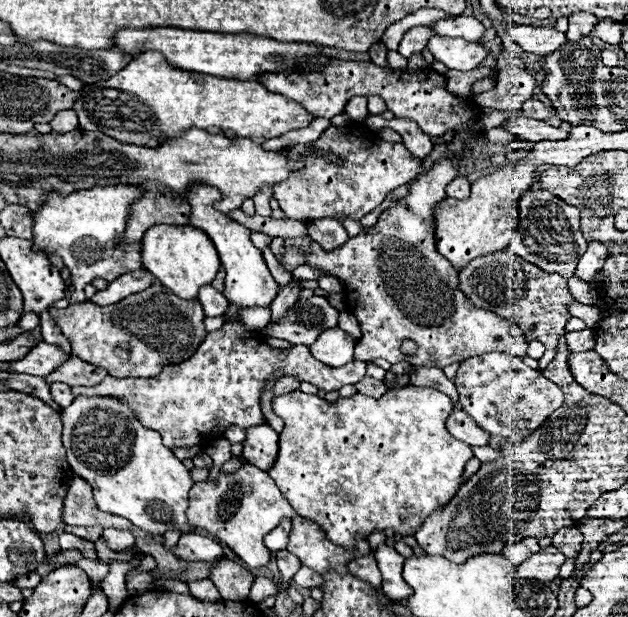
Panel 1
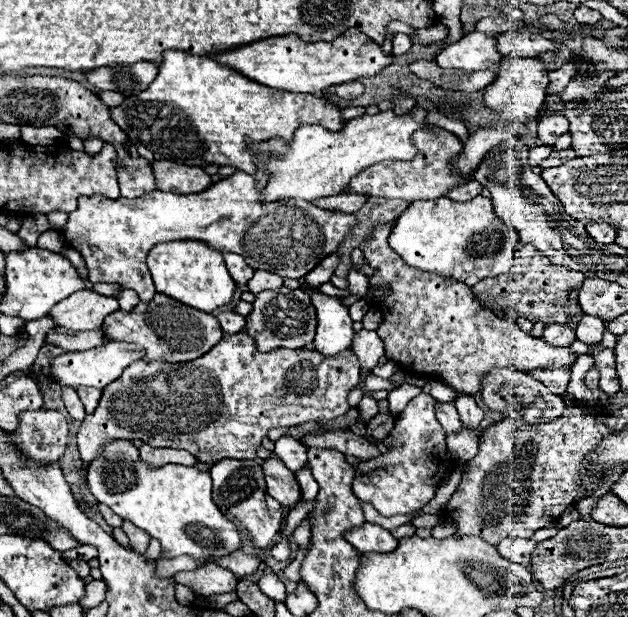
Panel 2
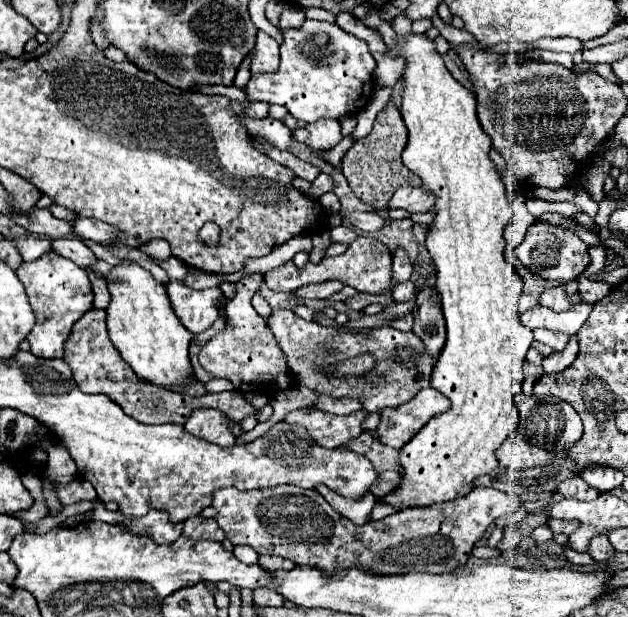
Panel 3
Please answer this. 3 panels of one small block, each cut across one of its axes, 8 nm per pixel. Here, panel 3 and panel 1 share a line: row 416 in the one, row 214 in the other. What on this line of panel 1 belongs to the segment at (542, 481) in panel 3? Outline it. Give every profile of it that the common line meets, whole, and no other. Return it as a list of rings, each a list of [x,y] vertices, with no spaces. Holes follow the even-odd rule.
[[[526,190],[520,208],[522,218],[518,220],[516,236],[510,240],[508,248],[516,256],[542,268],[544,272],[556,272],[568,278],[574,276],[580,256],[584,254],[584,248],[588,244],[588,240],[580,232],[580,210],[552,196],[548,190]]]

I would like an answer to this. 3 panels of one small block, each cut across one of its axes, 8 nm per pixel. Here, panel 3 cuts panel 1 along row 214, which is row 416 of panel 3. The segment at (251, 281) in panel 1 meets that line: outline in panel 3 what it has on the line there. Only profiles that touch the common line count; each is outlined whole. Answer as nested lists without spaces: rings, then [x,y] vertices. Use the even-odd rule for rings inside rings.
[[[198,408],[190,414],[184,428],[194,428],[194,434],[214,442],[218,446],[232,446],[236,442],[236,436],[228,430],[230,418],[214,408]]]

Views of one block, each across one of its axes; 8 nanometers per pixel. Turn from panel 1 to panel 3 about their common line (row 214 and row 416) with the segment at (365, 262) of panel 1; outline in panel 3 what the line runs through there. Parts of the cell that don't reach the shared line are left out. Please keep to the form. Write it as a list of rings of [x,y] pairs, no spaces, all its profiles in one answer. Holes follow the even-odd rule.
[[[424,388],[410,402],[398,408],[384,408],[384,412],[380,412],[380,426],[376,428],[378,442],[402,448],[432,416],[448,408],[450,400],[444,394],[434,388]]]

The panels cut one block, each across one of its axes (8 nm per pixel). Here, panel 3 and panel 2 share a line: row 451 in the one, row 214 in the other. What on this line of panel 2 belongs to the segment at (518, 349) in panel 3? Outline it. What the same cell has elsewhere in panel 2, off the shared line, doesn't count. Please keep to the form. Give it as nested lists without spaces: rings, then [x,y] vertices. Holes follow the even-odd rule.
[[[446,196],[438,200],[416,200],[398,216],[392,232],[390,246],[408,264],[424,272],[454,278],[468,286],[508,272],[520,244],[516,230],[500,220],[490,198],[484,196],[476,196],[464,204],[456,204]]]

